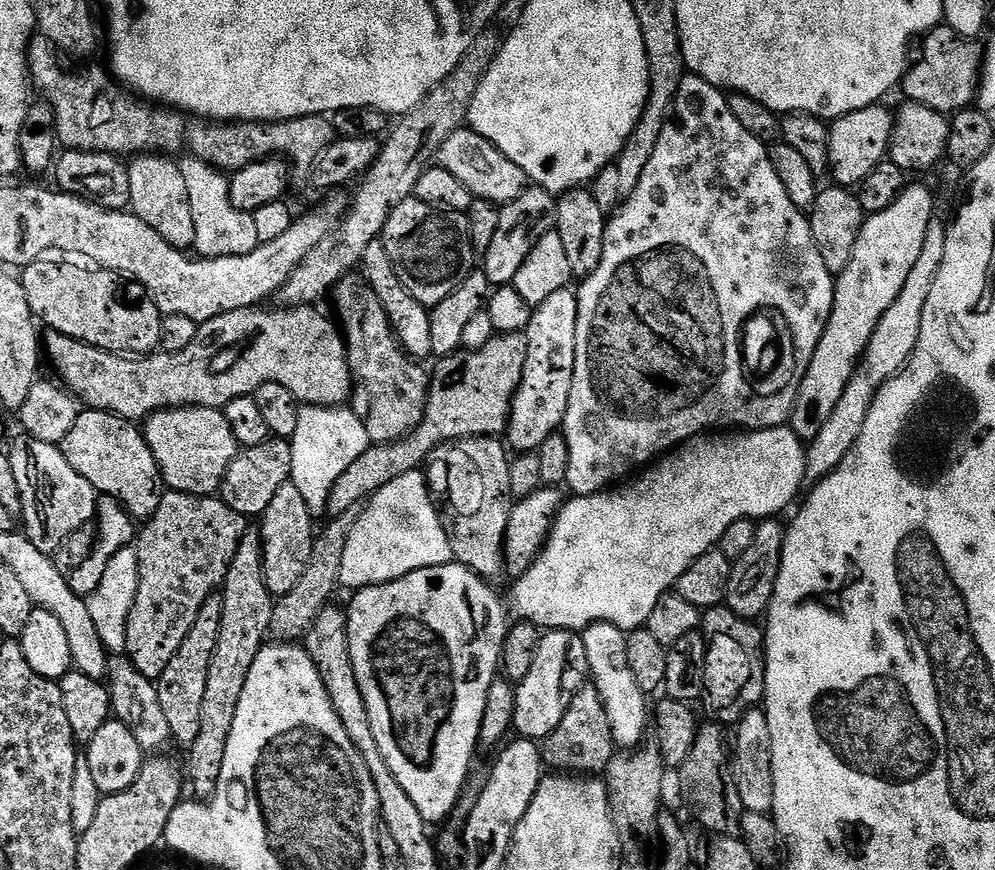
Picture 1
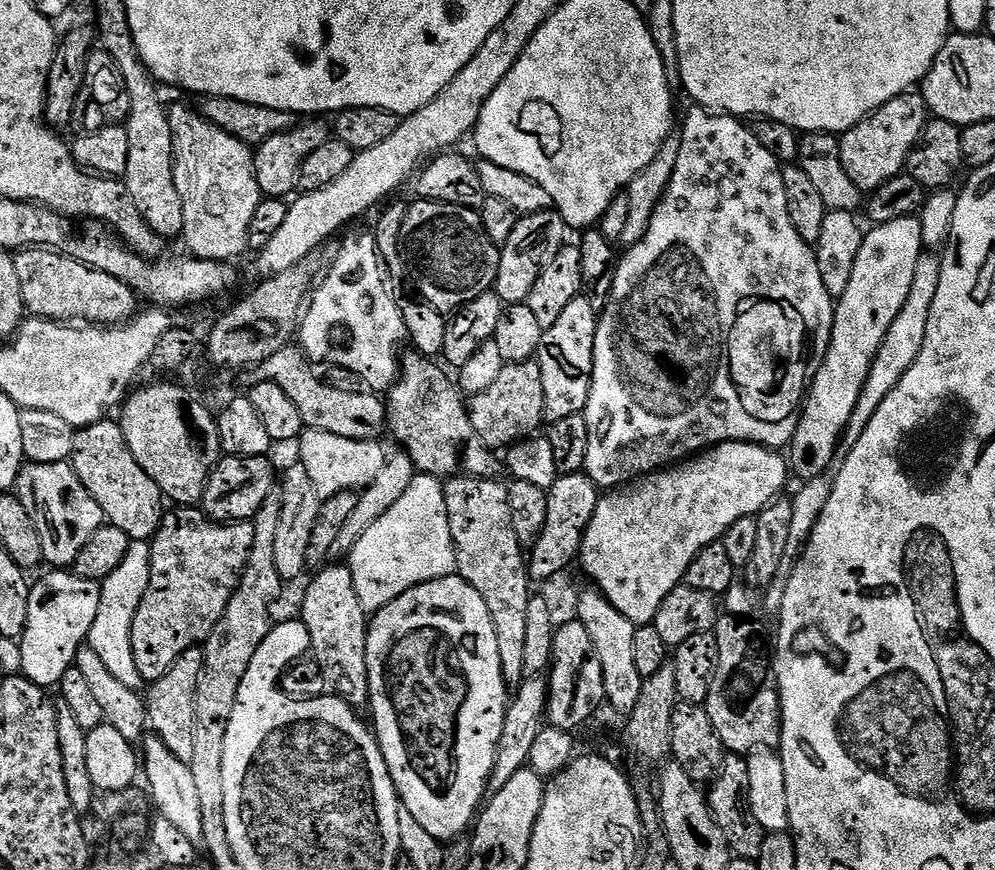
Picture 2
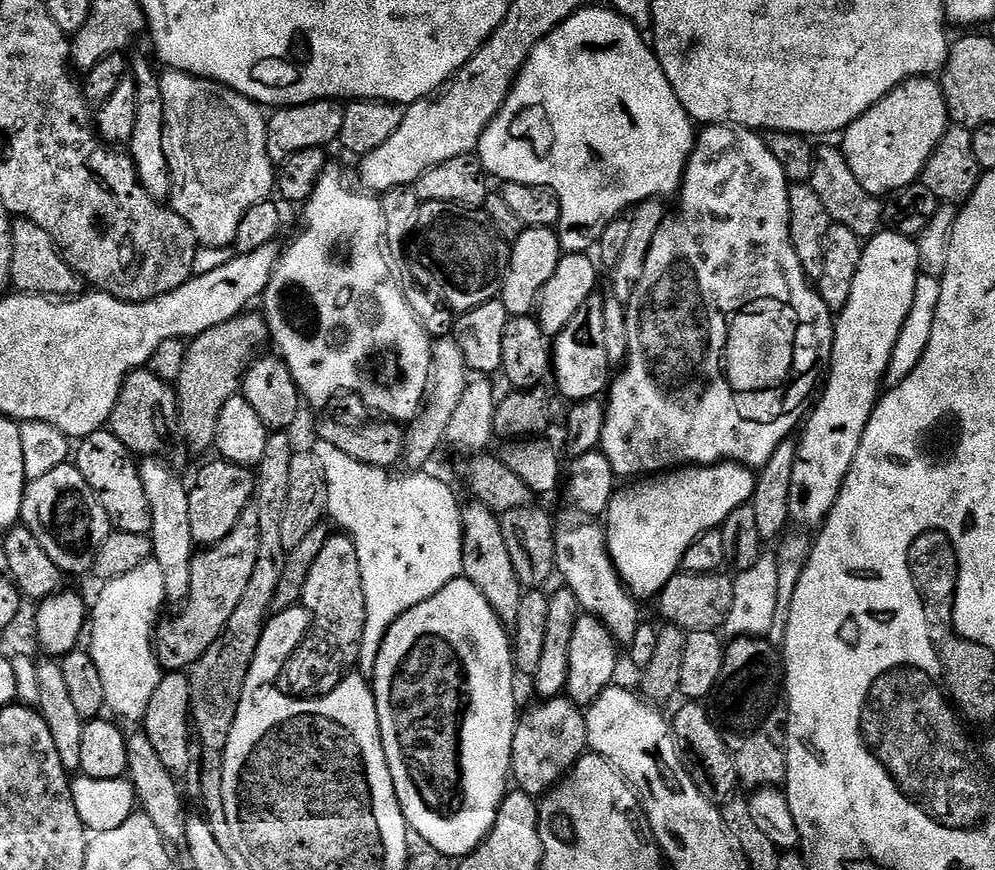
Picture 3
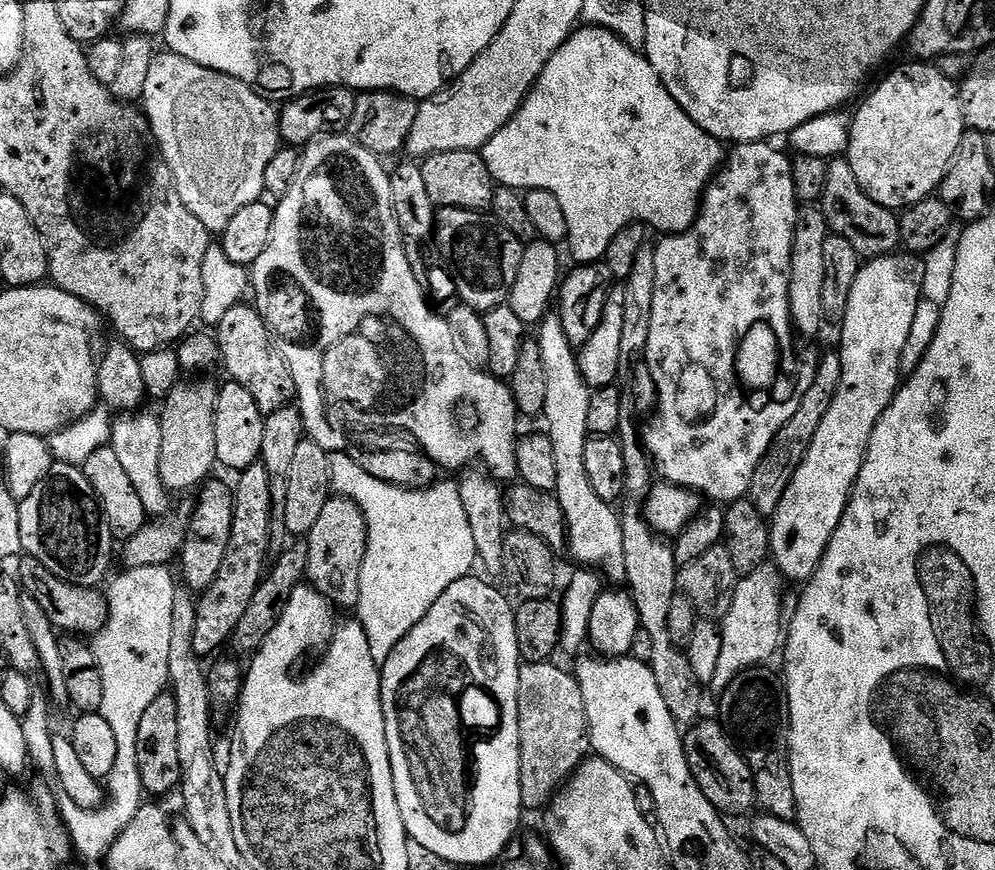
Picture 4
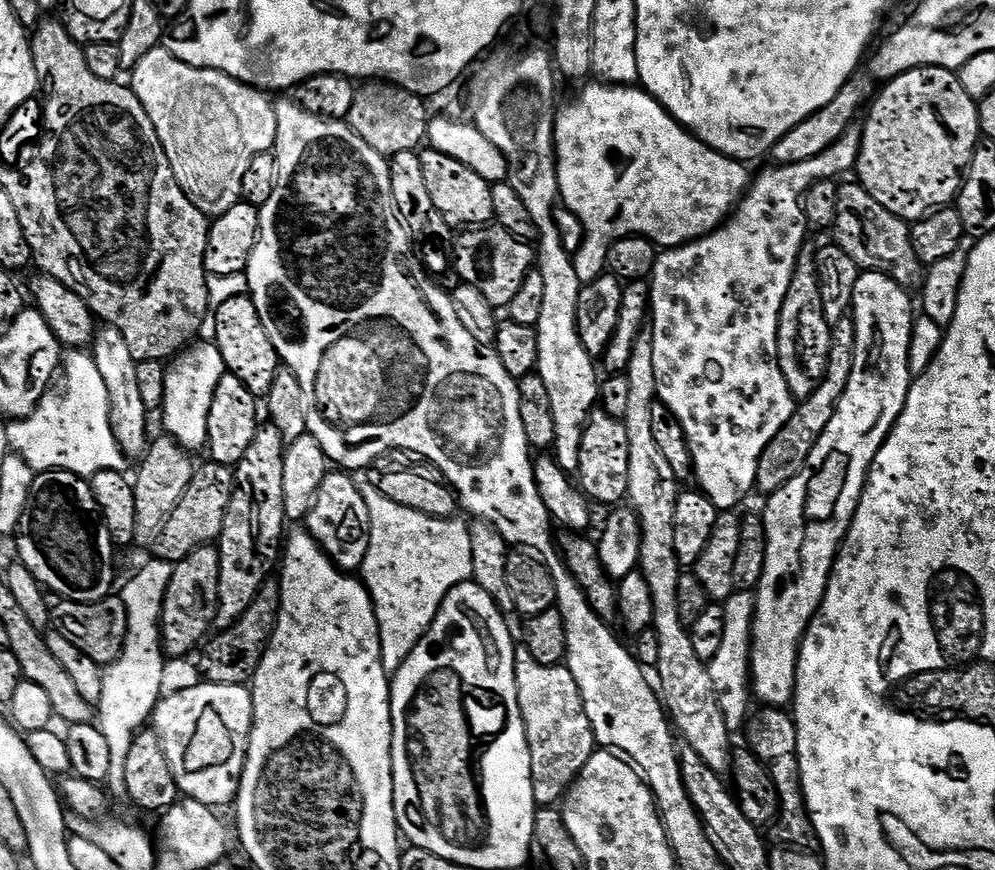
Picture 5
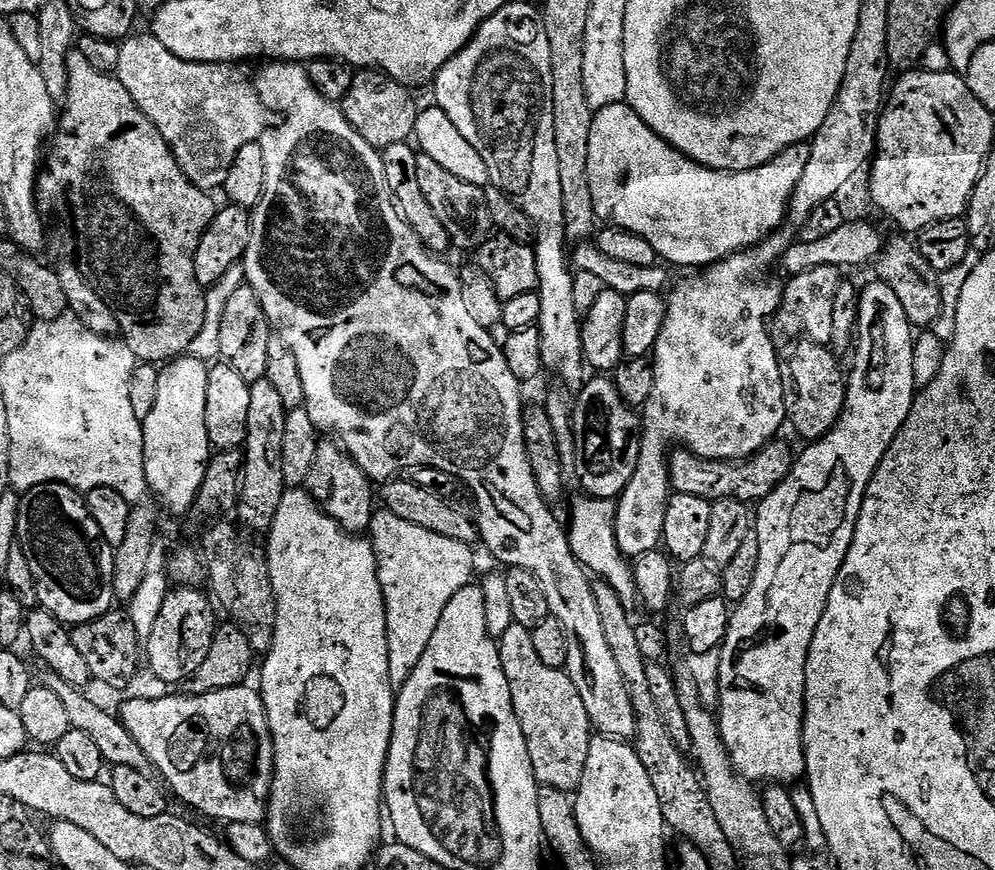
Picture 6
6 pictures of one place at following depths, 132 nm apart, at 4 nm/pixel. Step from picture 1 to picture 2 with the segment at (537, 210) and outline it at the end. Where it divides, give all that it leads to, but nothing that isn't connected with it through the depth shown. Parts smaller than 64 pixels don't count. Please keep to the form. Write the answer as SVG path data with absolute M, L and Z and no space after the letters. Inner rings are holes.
M555 210L535 212L529 216L521 215L517 219L510 238L506 238L506 242L500 248L498 274L494 285L496 297L505 306L527 301L530 286L534 286L538 274L542 274L546 262L550 262L550 258L554 258L554 254L558 254L558 250L564 247L566 243L564 232L566 233L564 219Z

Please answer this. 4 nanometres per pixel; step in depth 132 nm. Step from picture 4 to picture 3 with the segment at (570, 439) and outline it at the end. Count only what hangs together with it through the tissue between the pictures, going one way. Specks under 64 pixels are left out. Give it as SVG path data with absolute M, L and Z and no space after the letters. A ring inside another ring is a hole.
M567 510L555 521L556 572L564 575L563 583L578 598L581 609L587 615L596 616L616 639L617 645L626 646L634 638L642 622L641 605L629 592L616 569L608 549L608 533L603 523L583 512Z

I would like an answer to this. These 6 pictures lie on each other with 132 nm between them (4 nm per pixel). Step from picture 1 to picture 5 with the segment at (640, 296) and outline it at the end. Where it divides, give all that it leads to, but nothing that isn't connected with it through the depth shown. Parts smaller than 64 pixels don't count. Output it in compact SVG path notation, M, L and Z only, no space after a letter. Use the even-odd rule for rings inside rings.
M853 126L844 131L842 149L829 150L821 156L810 158L806 162L797 164L781 164L771 166L765 172L755 173L754 179L749 183L747 192L744 193L739 204L734 211L721 223L719 228L709 232L707 236L702 236L698 240L687 244L681 244L679 248L669 248L661 251L655 257L655 264L650 275L650 331L654 342L654 378L656 379L656 395L659 403L665 404L671 412L678 418L678 422L684 428L684 436L688 440L688 449L692 455L692 470L694 480L699 491L714 502L714 506L721 510L736 510L740 503L748 496L748 491L756 488L756 475L758 474L758 462L770 446L770 442L790 422L790 414L797 406L797 401L792 395L792 391L786 386L786 378L780 369L778 358L778 322L780 321L780 311L782 302L786 298L786 290L790 290L790 278L794 274L796 259L800 256L801 248L805 247L804 232L806 233L806 221L804 218L804 205L802 203L805 192L812 184L820 180L839 177L840 167L845 164L848 170L855 169L856 159L860 157L860 133L859 127Z

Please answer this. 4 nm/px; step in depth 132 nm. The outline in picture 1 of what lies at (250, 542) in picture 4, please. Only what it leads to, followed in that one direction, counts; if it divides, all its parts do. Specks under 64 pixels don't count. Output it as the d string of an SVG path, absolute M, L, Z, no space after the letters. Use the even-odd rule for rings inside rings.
M165 491L158 514L139 529L134 541L140 585L126 626L127 659L146 678L160 679L174 654L186 642L202 606L223 585L242 538L250 531L249 517L230 510L216 496L191 496Z

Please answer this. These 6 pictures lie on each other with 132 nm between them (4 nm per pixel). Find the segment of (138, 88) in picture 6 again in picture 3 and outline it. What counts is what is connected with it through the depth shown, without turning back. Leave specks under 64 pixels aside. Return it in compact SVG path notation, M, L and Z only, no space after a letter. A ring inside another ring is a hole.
M175 70L165 71L160 76L160 89L162 90L162 106L164 107L164 145L166 146L166 162L172 175L172 195L170 197L170 207L179 214L194 230L197 241L203 247L226 248L236 243L238 226L242 218L246 218L246 210L258 202L269 199L273 195L276 187L276 172L270 154L266 150L266 134L268 133L268 121L261 105L248 96L228 88L225 84L219 84L213 80L207 80L205 76L192 76L189 72L177 72Z

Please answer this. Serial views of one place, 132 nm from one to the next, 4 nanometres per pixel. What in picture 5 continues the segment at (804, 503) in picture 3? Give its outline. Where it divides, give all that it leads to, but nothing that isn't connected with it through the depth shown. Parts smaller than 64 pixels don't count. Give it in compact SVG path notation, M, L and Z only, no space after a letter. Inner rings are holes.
M861 271L858 282L854 286L854 294L852 295L852 306L850 315L856 322L856 349L854 350L854 366L850 370L850 382L846 386L846 390L842 394L842 398L836 403L836 413L834 418L830 418L830 426L826 426L826 430L822 430L822 434L818 438L818 442L814 446L814 450L810 454L810 458L806 462L806 466L799 472L793 480L786 482L786 486L782 486L778 491L771 493L767 497L768 505L762 509L764 517L764 525L766 526L766 538L768 539L768 549L766 550L766 566L764 573L760 579L760 586L755 593L756 611L752 614L752 654L750 657L750 688L761 701L764 706L788 706L793 703L794 693L796 690L796 667L798 666L798 658L800 657L800 644L804 640L805 634L816 612L820 609L820 603L824 600L824 595L828 589L828 579L832 573L832 567L836 561L836 555L840 553L840 546L844 543L846 534L850 530L852 520L856 517L856 507L860 501L860 495L864 493L864 484L868 481L868 471L874 462L874 458L878 454L878 450L884 444L885 438L890 434L892 427L896 425L896 420L902 414L902 410L906 406L906 398L908 392L912 388L914 379L912 371L908 369L908 351L910 350L910 334L912 333L912 321L914 319L914 311L912 312L912 300L907 291L901 288L890 278L886 278L880 272Z

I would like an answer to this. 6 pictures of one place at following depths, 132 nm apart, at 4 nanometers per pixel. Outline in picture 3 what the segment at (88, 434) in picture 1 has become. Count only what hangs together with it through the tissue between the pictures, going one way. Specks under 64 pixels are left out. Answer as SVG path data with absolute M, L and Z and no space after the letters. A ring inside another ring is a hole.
M110 430L83 437L74 448L74 463L82 478L94 490L102 510L110 518L113 529L126 534L149 534L152 531L150 502L146 502L146 486L142 486L137 457Z

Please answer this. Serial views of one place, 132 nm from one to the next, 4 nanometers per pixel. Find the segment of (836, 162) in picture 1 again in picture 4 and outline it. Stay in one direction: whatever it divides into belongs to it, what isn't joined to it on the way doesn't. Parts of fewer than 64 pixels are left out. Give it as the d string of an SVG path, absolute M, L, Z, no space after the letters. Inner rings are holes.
M912 62L892 72L864 101L852 116L846 159L858 186L874 202L889 210L903 210L929 199L948 173L958 142L966 130L957 81L939 72L932 62Z

